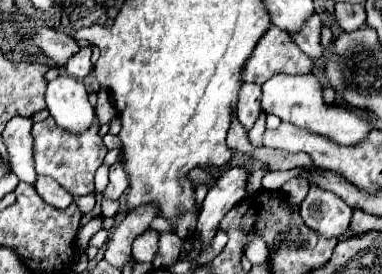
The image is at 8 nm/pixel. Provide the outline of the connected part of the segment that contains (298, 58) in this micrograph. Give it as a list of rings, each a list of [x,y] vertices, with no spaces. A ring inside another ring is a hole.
[[[271,26],[263,40],[259,40],[251,60],[247,60],[243,76],[247,82],[263,84],[279,72],[311,74],[315,68],[313,64],[315,60],[305,56],[287,32]]]

